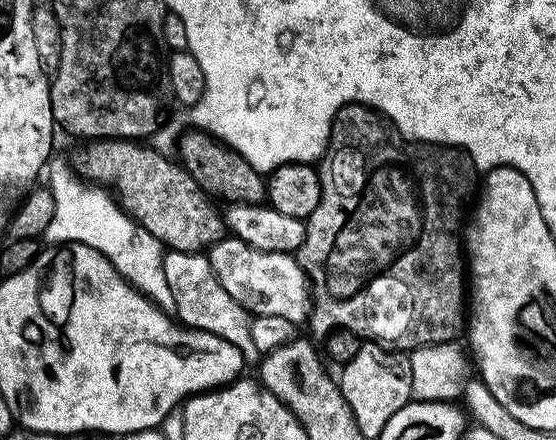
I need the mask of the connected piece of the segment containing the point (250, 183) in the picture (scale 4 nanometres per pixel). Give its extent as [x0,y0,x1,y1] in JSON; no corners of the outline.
[178,130,268,205]

